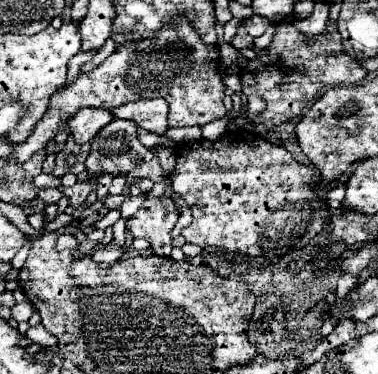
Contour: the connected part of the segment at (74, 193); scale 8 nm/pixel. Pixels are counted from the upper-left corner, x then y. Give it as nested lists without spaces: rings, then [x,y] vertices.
[[[88,181],[86,183],[76,183],[74,187],[68,187],[68,189],[62,187],[62,193],[70,199],[70,205],[74,205],[74,207],[82,205],[86,201],[86,197],[88,197],[90,191],[92,189],[90,189],[90,183]]]

